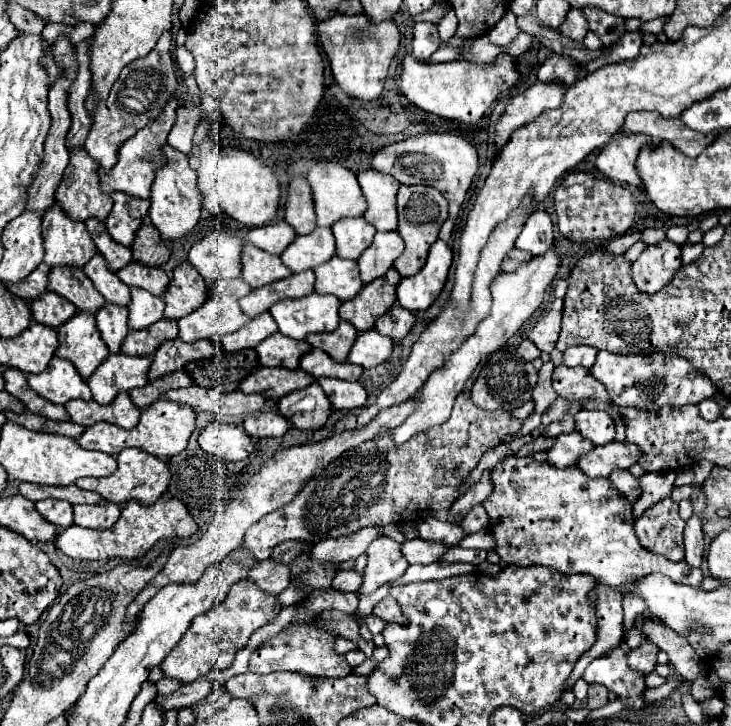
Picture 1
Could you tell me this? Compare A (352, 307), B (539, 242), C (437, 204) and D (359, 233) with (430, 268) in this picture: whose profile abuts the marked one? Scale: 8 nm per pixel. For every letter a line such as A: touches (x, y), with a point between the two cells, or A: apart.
A: touches (396, 289)
B: apart
C: touches (425, 261)
D: apart

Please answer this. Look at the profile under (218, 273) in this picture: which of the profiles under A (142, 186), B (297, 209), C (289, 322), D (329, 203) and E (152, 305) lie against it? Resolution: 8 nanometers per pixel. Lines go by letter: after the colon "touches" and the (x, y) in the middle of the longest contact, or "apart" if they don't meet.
A: apart
B: apart
C: apart
D: apart
E: apart

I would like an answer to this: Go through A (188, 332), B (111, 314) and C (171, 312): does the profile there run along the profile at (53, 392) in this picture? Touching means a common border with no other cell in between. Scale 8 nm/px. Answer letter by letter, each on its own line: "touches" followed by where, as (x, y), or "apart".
A: apart
B: apart
C: apart

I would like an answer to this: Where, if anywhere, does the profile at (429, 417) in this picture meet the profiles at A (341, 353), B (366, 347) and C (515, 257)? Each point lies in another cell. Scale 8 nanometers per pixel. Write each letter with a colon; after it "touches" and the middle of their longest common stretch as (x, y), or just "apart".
A: apart
B: apart
C: touches (517, 265)

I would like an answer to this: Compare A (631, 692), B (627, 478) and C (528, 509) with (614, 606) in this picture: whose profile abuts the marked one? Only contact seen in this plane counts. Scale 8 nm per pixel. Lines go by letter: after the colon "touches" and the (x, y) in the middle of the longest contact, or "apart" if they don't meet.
A: touches (596, 658)
B: apart
C: touches (607, 584)

